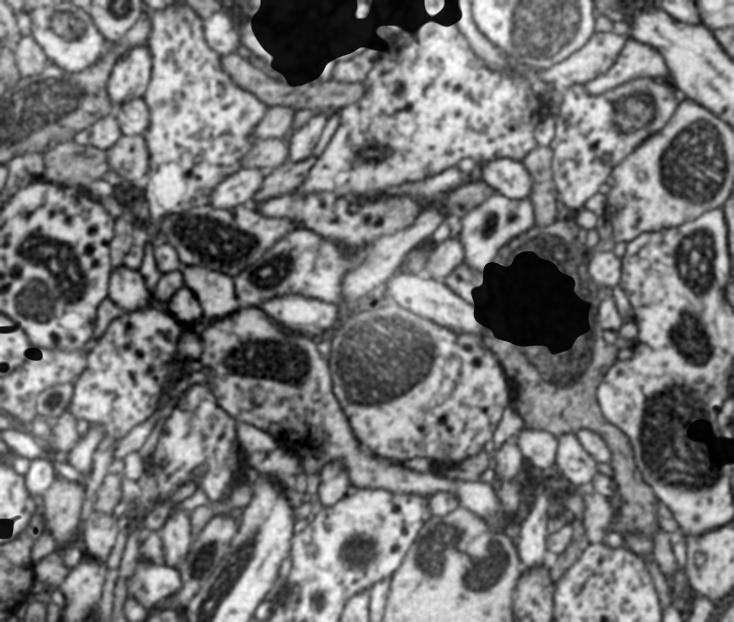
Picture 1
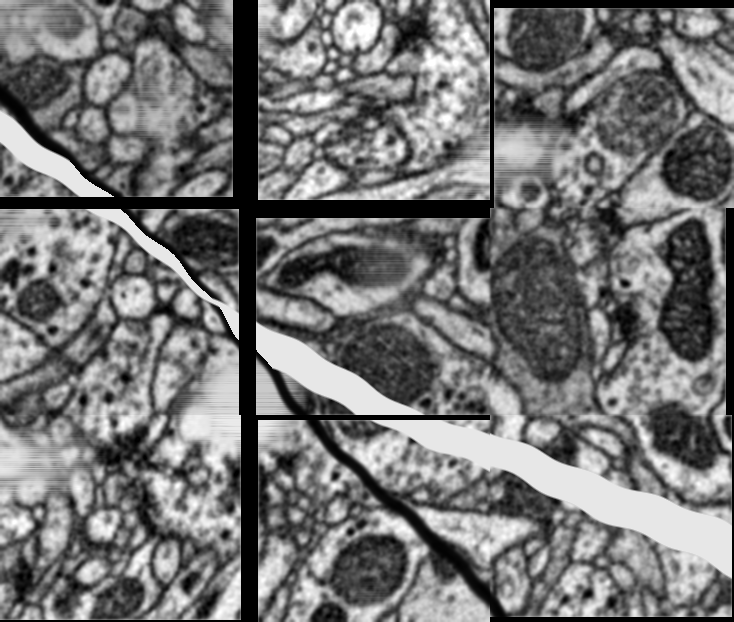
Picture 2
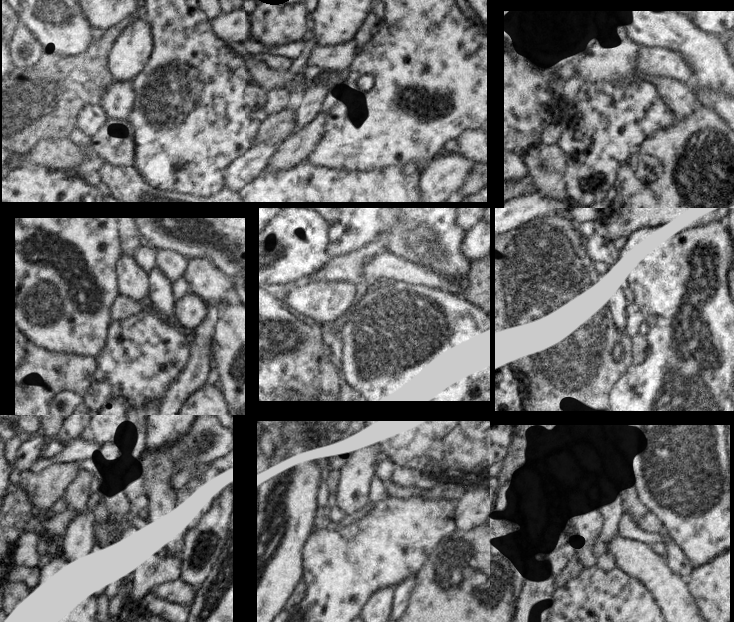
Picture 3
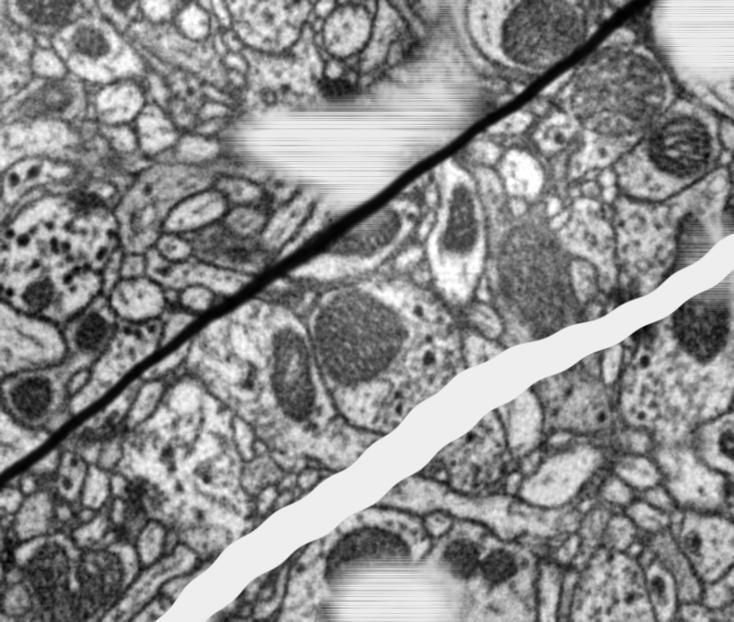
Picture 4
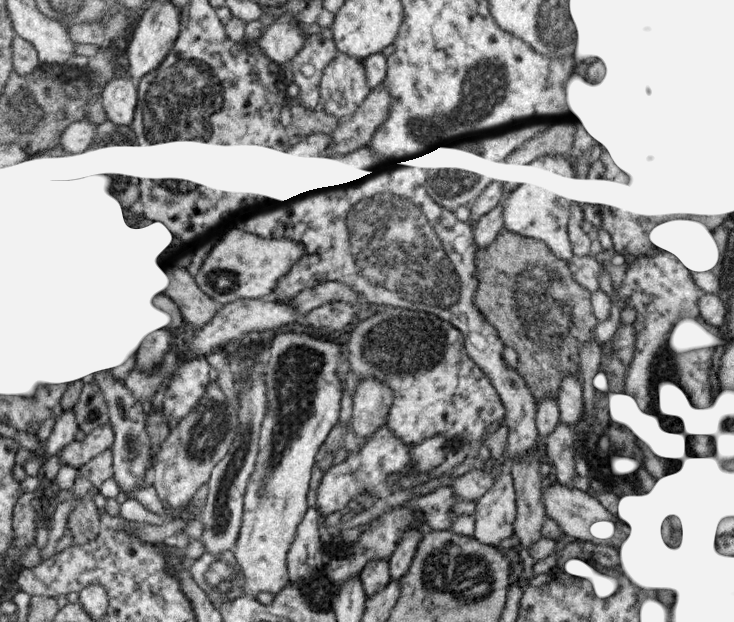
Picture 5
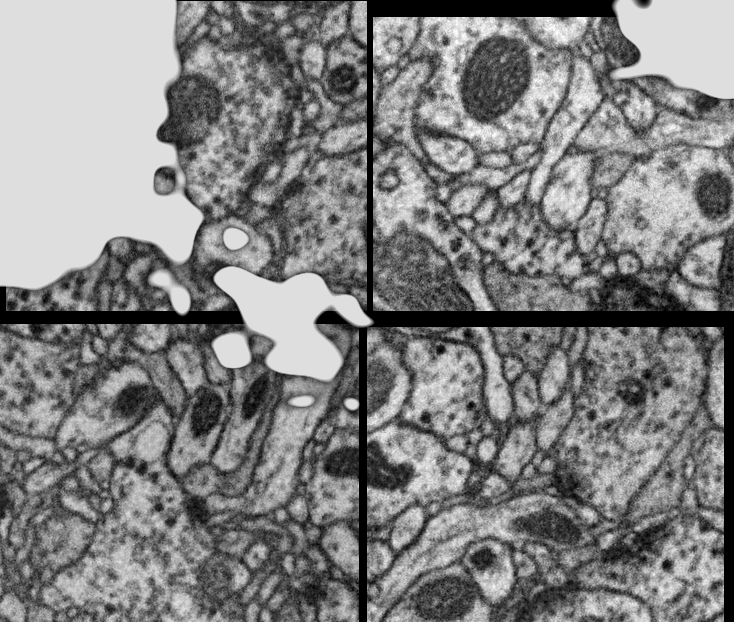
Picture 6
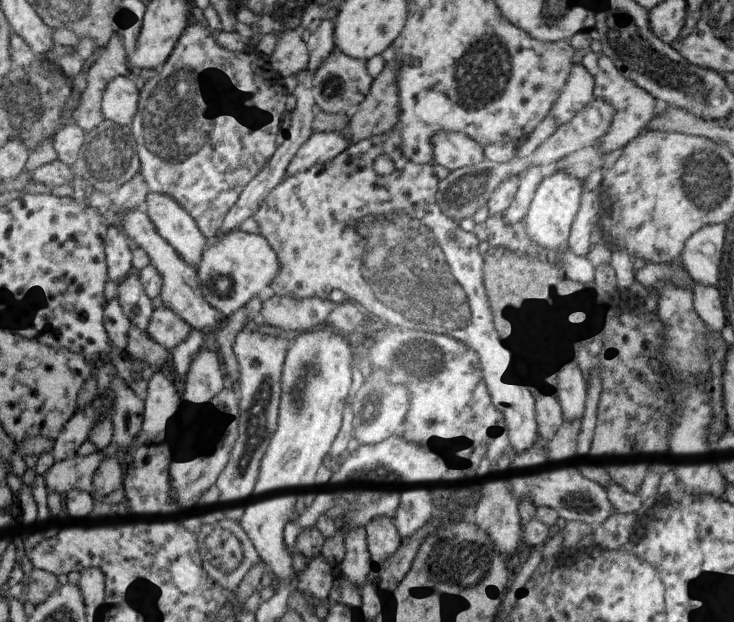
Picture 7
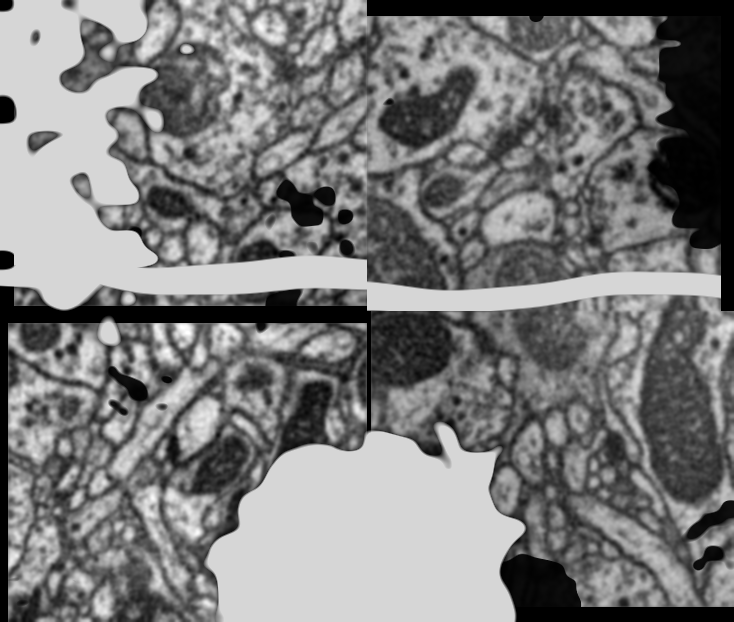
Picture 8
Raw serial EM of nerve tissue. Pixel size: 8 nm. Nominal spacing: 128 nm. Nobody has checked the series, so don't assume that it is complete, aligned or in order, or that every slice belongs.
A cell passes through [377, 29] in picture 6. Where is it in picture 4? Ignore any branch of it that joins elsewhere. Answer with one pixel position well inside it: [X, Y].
[347, 31]

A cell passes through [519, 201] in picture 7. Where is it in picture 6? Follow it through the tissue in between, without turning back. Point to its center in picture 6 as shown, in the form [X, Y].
[585, 95]

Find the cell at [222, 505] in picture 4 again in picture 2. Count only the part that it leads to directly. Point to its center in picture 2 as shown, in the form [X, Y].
[216, 516]

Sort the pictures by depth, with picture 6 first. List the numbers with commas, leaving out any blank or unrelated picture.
6, 7, 5, 8, 3, 1, 2, 4

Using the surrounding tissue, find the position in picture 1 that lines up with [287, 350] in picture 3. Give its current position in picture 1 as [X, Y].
[275, 369]

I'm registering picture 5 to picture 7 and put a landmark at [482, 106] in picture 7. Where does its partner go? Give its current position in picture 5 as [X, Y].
[489, 114]

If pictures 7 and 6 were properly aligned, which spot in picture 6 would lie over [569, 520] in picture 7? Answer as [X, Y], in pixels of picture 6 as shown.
[561, 552]

